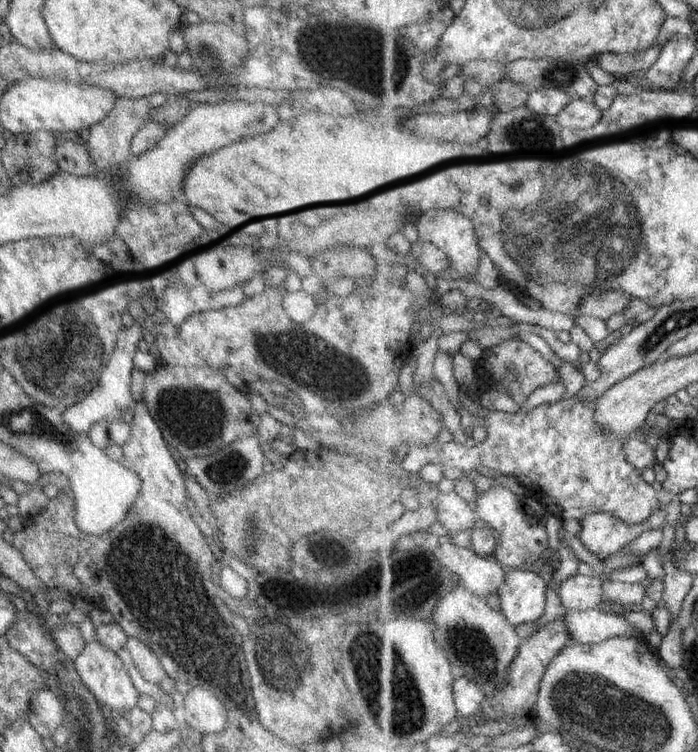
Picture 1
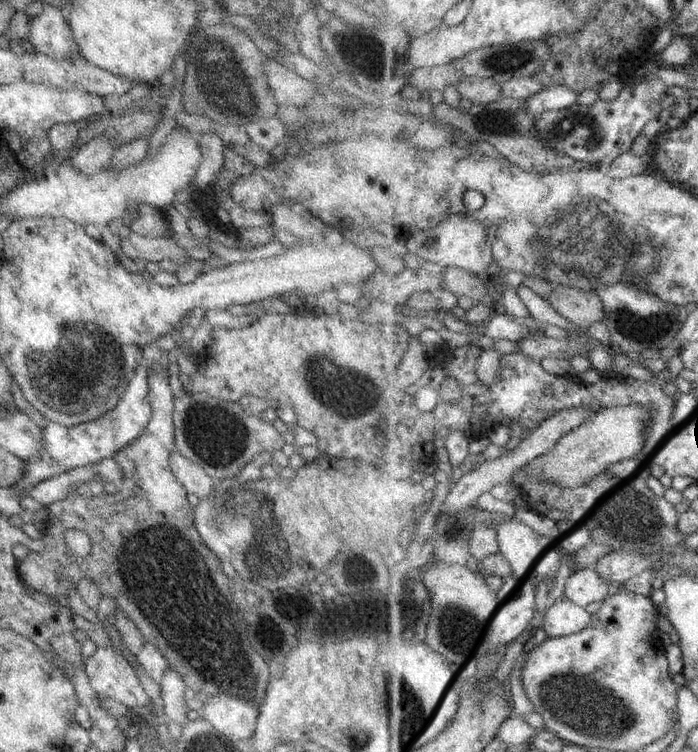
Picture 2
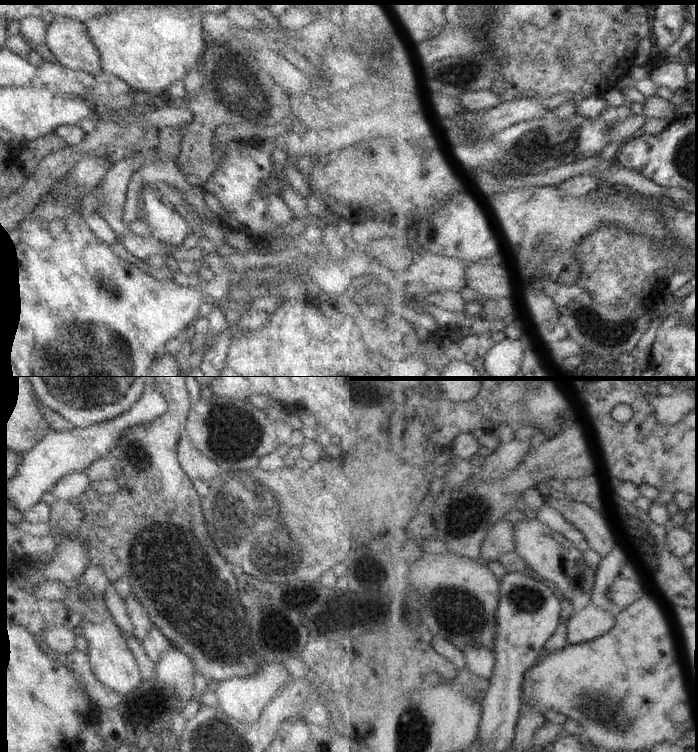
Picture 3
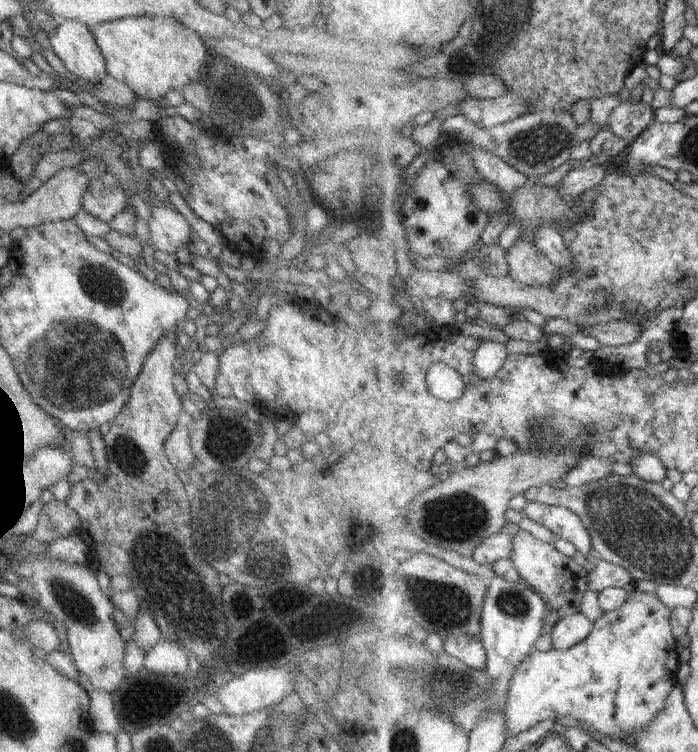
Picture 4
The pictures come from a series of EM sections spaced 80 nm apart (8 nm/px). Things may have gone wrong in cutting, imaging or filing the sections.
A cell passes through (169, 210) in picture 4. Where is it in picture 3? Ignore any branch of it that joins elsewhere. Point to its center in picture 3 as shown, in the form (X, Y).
(168, 226)

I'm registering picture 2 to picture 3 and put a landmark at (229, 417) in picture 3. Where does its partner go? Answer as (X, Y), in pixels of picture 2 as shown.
(221, 423)

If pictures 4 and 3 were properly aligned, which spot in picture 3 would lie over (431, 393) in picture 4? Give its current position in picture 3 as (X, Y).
(446, 389)

